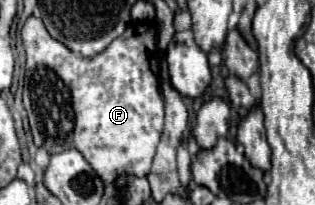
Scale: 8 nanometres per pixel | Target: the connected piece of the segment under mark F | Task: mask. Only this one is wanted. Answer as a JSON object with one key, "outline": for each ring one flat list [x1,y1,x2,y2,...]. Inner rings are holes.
{"outline":[[35,16,25,20,21,38,27,52,23,106,29,116,35,144,47,148,49,154,77,148,105,184,113,184,125,174,147,176,165,124,165,102,161,102,159,58,155,48,155,22,129,22,127,30,95,58,81,58,81,54,73,54,73,50,57,42]]}

